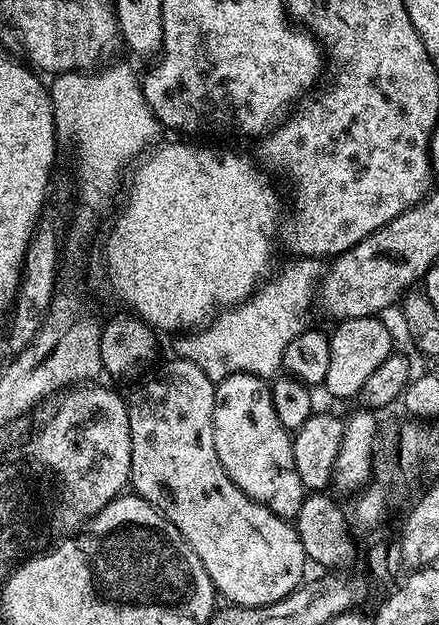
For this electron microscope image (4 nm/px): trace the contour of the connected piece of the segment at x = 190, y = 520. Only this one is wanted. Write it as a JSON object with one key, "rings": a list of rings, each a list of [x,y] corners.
{"rings":[[[174,357],[152,379],[147,379],[139,387],[135,396],[130,396],[129,433],[131,434],[131,478],[130,486],[134,494],[140,495],[145,502],[157,508],[171,520],[177,528],[187,527],[183,531],[185,541],[197,553],[209,573],[216,592],[227,598],[228,604],[237,607],[267,607],[270,603],[281,601],[304,582],[303,570],[309,567],[301,537],[295,532],[288,520],[277,517],[265,505],[253,501],[227,476],[221,466],[214,468],[215,475],[203,475],[207,467],[199,463],[199,451],[214,452],[213,445],[213,405],[215,404],[215,382],[193,361]]]}

